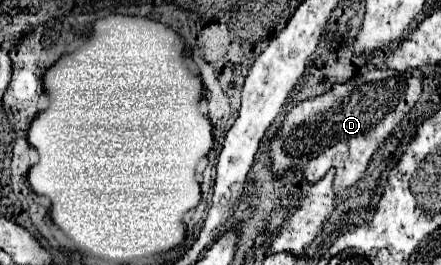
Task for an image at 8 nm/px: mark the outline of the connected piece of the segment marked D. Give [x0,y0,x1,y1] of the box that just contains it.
[270,69,424,189]

